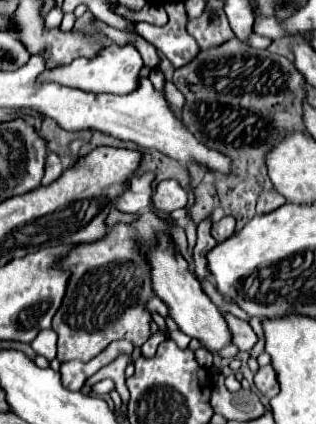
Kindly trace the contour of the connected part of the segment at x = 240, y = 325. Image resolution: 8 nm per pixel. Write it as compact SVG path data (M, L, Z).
M221 313L227 321L227 327L231 331L231 337L233 337L233 343L241 349L241 351L251 351L253 345L257 343L257 335L255 331L249 327L249 323L233 317L231 313Z

